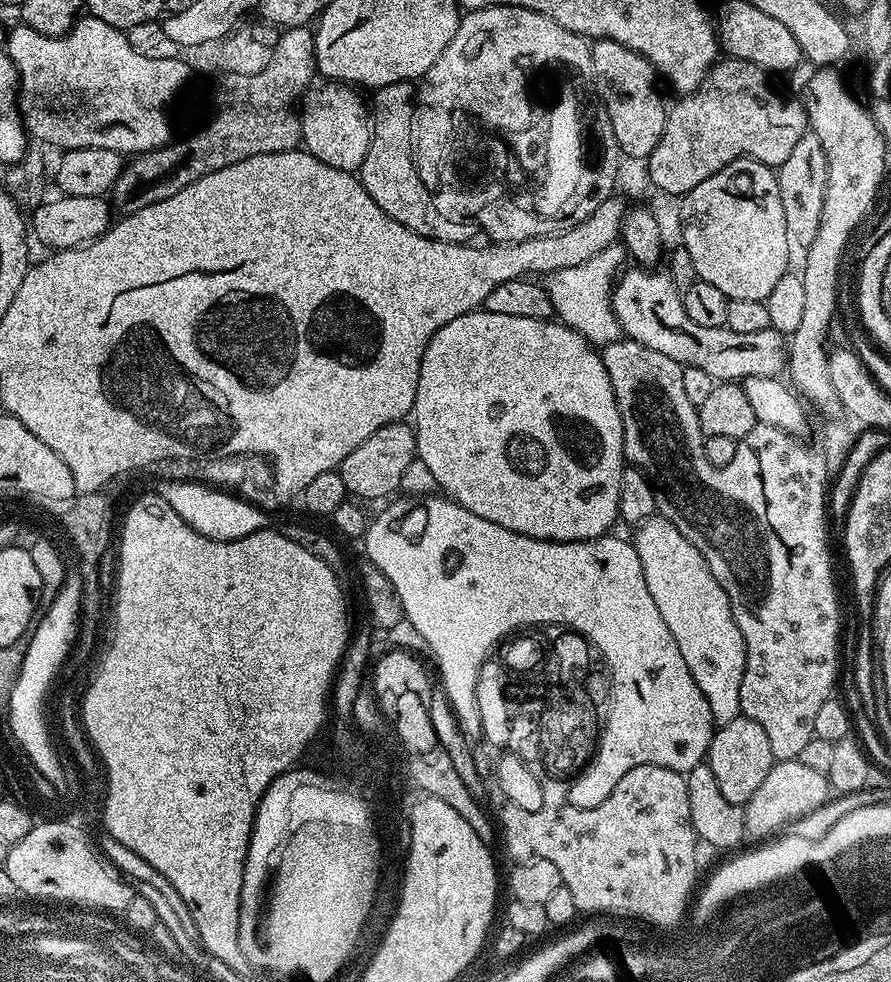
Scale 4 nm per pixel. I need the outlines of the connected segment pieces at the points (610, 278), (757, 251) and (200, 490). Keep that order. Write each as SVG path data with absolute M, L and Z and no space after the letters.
M617 242L606 246L606 250L598 250L594 258L579 266L566 266L566 270L547 273L546 287L555 319L575 330L593 346L613 344L621 339L620 323L612 309L612 289L625 267L624 260L626 249L623 243Z
M735 160L718 170L718 174L710 174L706 182L698 182L681 204L684 204L680 208L684 215L682 246L690 250L697 277L710 282L710 286L718 286L729 300L767 300L778 278L790 268L786 217L782 214L776 172L757 160Z
M168 482L158 488L165 502L192 529L212 540L230 541L271 527L271 515L257 504L224 490L196 482Z

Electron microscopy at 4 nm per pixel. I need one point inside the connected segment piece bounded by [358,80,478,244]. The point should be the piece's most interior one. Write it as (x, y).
(388, 173)

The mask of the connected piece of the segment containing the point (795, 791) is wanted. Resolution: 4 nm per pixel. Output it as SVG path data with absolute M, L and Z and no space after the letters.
M800 759L777 760L773 763L770 774L766 774L765 780L759 784L758 790L754 790L748 803L743 805L744 831L751 839L753 836L758 840L756 842L767 841L780 832L779 828L787 829L796 820L818 810L818 806L825 804L829 798L830 785L825 773L813 770L810 766L802 766Z

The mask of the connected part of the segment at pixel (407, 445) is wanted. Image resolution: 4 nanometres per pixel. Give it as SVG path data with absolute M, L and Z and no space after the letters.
M397 422L382 426L382 430L374 430L374 434L370 434L370 438L366 438L366 442L358 446L358 450L346 454L338 471L342 482L346 482L349 497L360 502L380 499L383 501L393 495L392 491L399 489L406 466L416 457L415 427L408 422Z

